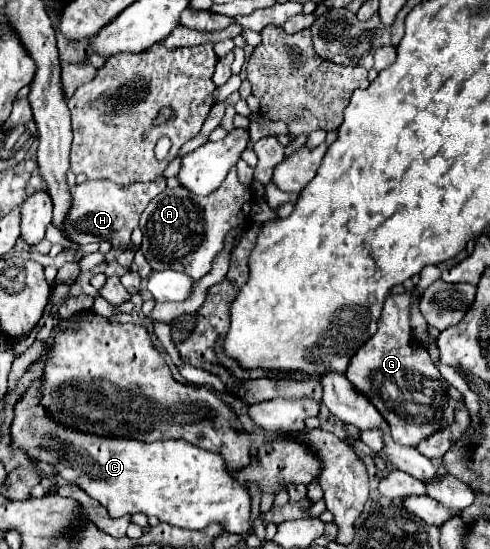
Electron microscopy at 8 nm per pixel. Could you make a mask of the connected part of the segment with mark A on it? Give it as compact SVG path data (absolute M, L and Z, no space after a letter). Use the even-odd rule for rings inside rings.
M231 169L221 187L209 195L195 195L185 187L165 189L151 199L141 215L139 229L143 231L143 243L139 249L153 271L173 269L201 279L211 271L215 257L223 251L227 233L239 231L237 239L241 241L247 223L251 223L253 201L251 187L239 181L235 169Z

